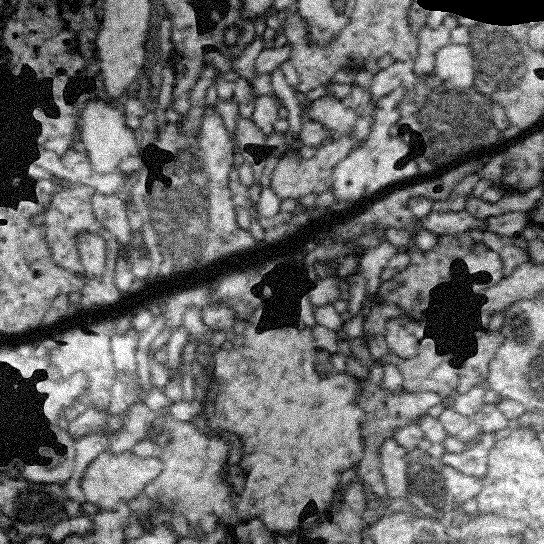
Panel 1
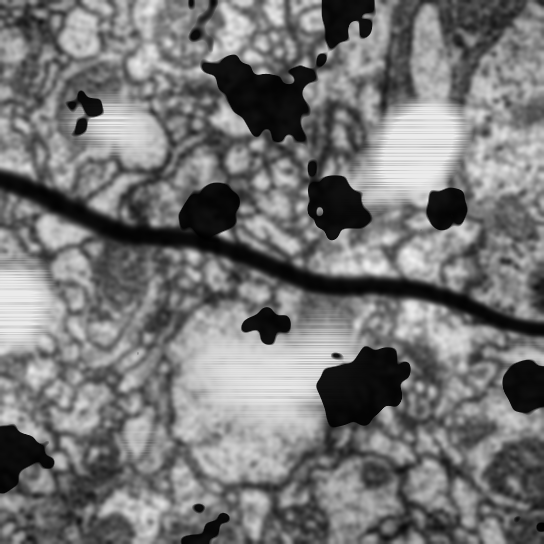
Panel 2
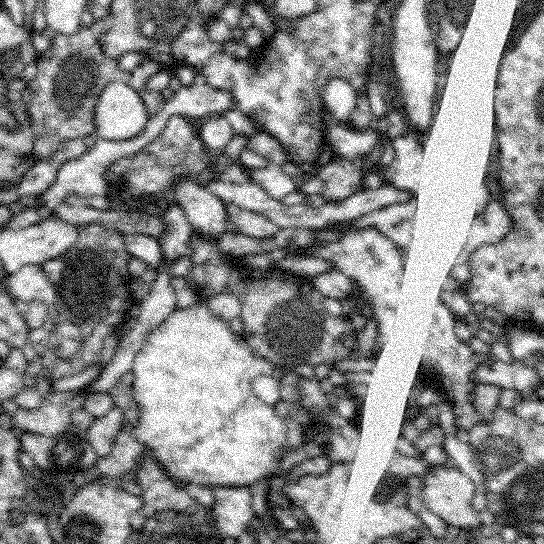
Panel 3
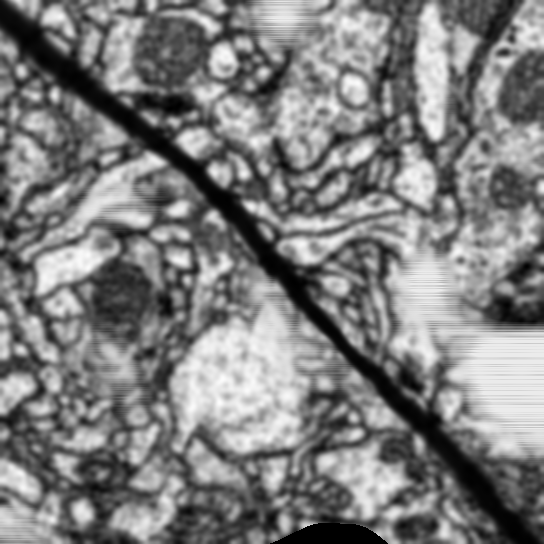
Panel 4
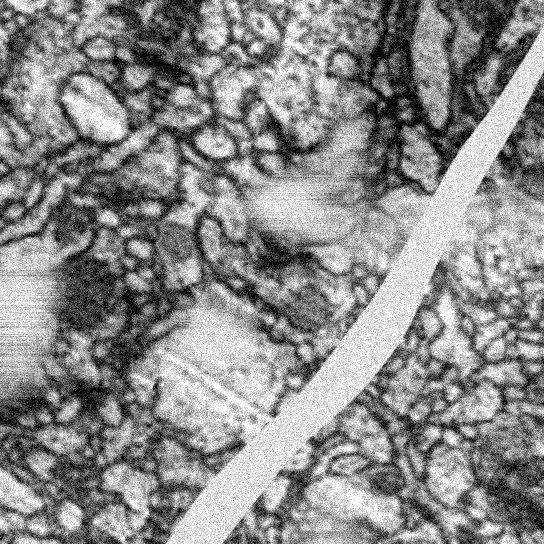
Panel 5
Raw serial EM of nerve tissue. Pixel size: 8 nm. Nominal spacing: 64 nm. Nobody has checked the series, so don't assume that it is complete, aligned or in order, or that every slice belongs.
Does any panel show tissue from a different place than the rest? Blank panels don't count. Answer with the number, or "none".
none

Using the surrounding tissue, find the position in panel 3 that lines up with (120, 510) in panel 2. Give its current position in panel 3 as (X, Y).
(87, 509)

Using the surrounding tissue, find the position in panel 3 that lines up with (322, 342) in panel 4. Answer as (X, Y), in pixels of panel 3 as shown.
(277, 363)

